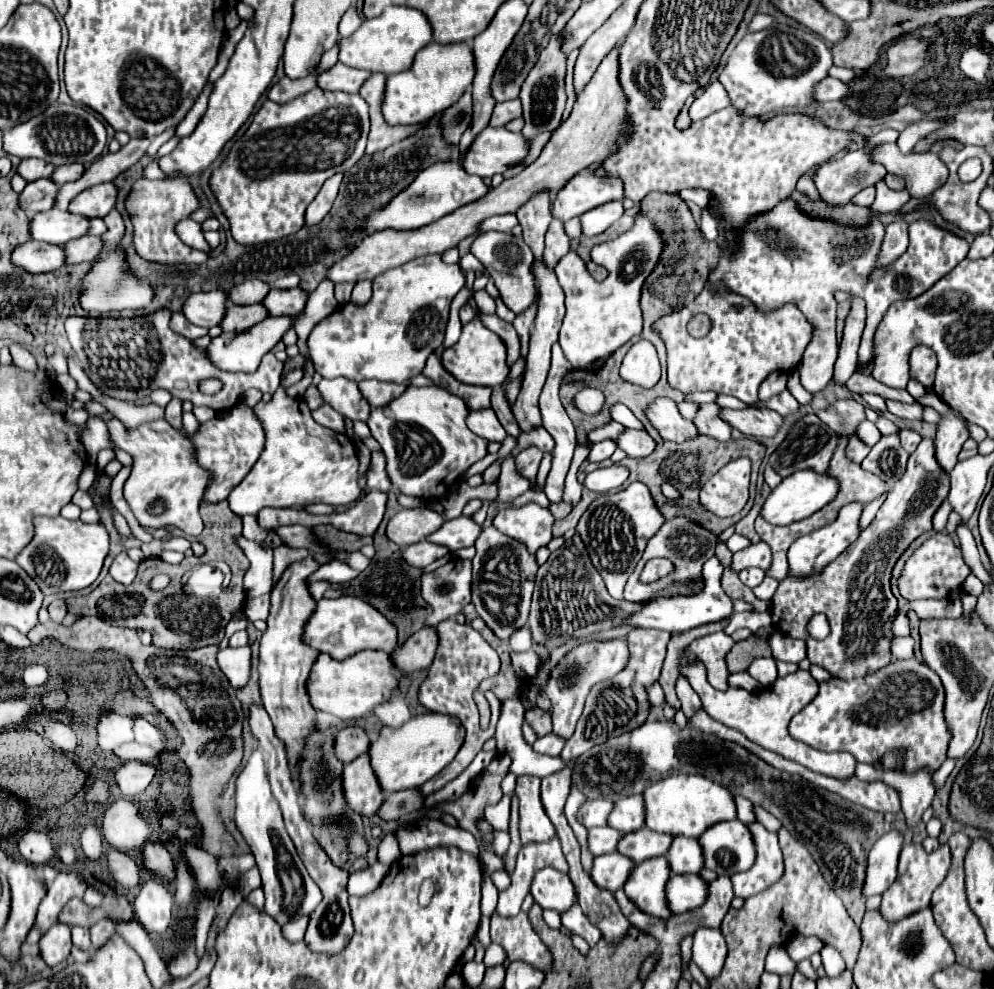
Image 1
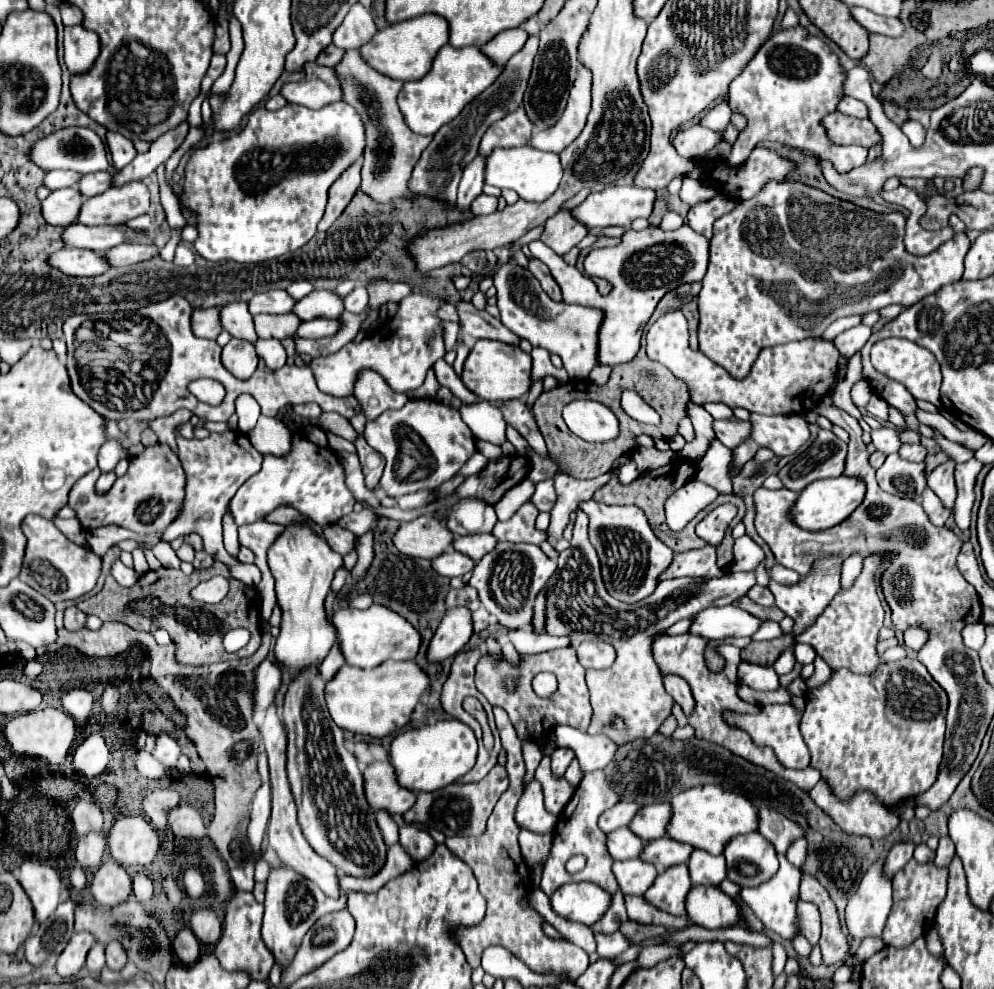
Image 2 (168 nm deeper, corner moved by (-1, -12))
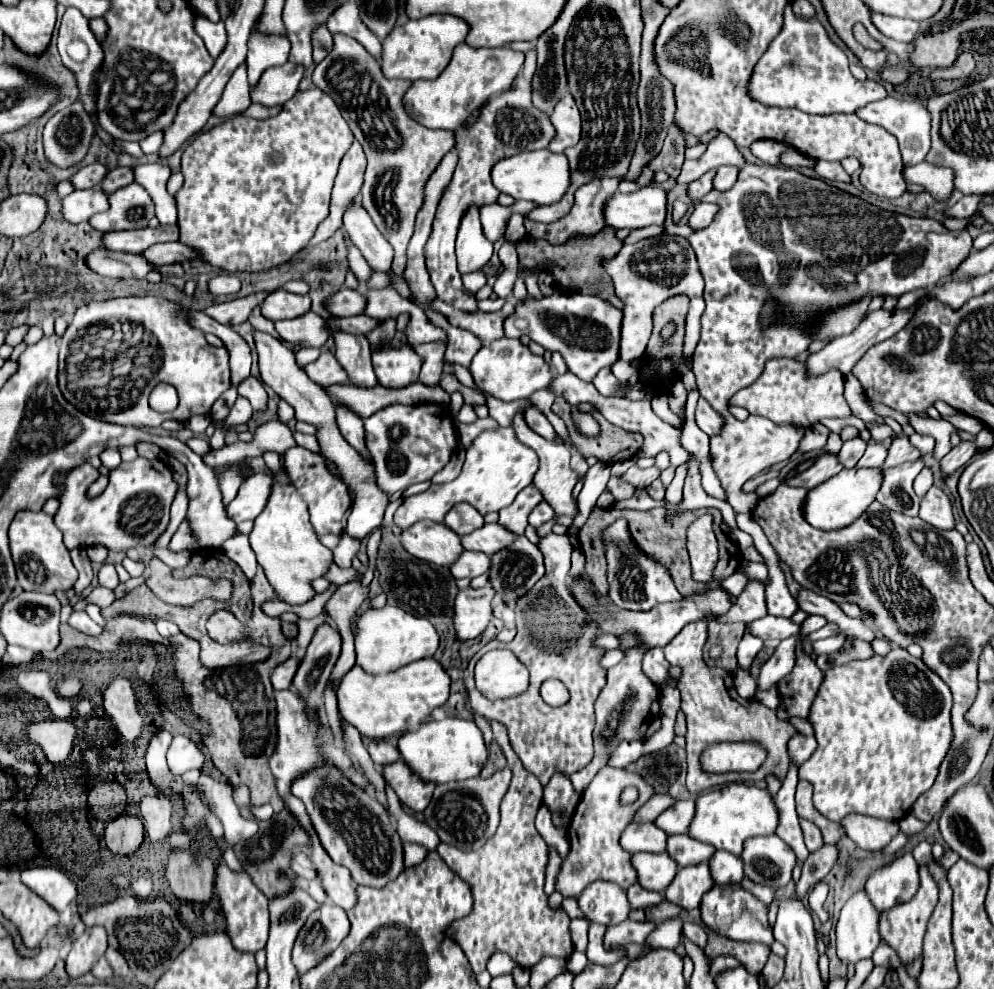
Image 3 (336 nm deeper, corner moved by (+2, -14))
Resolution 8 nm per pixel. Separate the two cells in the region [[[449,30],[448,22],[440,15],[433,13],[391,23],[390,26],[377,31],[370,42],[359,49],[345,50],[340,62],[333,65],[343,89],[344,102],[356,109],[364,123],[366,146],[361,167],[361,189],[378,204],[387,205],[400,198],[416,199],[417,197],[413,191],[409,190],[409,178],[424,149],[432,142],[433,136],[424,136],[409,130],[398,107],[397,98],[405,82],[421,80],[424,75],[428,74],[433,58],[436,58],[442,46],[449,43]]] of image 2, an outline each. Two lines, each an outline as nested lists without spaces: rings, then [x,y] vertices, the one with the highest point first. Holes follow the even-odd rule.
[[[424,14],[402,22],[391,23],[390,26],[377,31],[370,42],[360,47],[365,62],[372,69],[387,78],[402,82],[421,80],[431,69],[433,58],[436,58],[442,46],[449,43],[450,25],[440,15]]]
[[[358,48],[345,50],[333,69],[339,77],[344,102],[356,109],[364,123],[366,146],[361,167],[361,189],[364,194],[382,205],[400,198],[416,199],[417,195],[409,190],[409,178],[433,136],[416,134],[406,125],[397,101],[404,82],[387,78],[372,69]]]

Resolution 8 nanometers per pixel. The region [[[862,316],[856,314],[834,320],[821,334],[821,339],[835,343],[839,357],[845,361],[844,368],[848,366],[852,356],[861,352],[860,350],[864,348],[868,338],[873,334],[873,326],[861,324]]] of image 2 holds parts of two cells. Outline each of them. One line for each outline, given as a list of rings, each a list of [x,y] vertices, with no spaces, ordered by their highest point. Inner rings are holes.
[[[856,314],[834,320],[834,322],[830,323],[828,328],[824,330],[825,332],[821,334],[821,339],[825,341],[833,341],[834,338],[842,334],[842,332],[845,332],[850,328],[855,328],[855,326],[860,326],[863,319],[862,316],[863,315]]]
[[[864,324],[850,328],[836,336],[833,340],[835,348],[839,353],[839,357],[845,361],[844,368],[848,366],[848,362],[857,352],[861,352],[864,345],[868,342],[868,338],[872,336],[872,327]]]

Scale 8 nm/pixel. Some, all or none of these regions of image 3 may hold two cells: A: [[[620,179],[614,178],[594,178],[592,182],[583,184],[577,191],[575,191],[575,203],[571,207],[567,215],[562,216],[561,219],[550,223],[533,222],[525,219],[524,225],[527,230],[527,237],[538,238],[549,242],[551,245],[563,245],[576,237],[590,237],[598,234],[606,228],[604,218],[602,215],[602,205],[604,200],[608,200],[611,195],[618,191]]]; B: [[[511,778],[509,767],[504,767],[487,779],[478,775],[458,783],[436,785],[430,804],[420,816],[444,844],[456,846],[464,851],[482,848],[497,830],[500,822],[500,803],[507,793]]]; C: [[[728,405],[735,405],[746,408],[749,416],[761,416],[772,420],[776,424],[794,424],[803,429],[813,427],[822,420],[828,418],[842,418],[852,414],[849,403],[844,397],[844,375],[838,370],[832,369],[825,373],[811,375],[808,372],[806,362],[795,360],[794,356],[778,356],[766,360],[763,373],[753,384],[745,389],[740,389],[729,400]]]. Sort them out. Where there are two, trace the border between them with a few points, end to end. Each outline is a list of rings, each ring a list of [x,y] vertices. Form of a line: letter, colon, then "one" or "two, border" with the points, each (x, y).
A: one
B: one
C: one

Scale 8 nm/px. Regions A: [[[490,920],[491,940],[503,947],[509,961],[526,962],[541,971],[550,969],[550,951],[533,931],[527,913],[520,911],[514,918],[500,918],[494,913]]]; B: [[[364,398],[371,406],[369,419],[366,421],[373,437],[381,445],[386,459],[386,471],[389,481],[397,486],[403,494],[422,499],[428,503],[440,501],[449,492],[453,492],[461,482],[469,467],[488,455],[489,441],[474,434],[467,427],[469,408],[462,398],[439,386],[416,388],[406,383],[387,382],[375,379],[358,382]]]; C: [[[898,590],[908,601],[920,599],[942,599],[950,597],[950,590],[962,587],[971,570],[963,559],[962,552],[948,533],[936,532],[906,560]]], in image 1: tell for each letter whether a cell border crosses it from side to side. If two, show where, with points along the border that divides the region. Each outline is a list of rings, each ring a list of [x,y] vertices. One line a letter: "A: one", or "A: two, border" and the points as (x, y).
A: one
B: two, border (408, 385), (397, 397), (394, 397), (385, 405), (372, 408)
C: one

